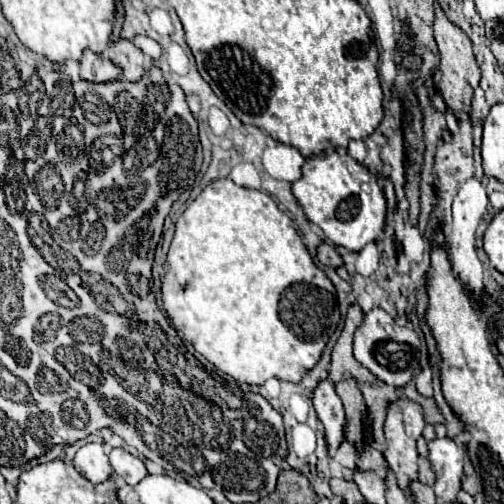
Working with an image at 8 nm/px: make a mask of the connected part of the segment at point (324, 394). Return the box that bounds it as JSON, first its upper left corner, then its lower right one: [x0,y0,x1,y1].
[313,380,345,448]

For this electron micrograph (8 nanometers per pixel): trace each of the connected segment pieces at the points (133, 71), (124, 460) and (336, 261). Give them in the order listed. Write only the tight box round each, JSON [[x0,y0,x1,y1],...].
[[107,40,147,82],[109,448,147,484],[317,244,343,268]]

